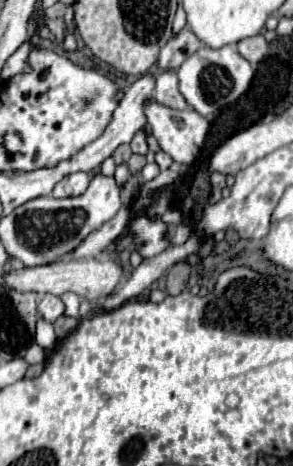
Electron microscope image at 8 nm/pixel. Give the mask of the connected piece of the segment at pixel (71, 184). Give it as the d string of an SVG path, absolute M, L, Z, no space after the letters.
M76 172L66 178L62 178L54 188L54 198L68 198L68 196L80 196L86 192L90 184L90 176L86 172Z

